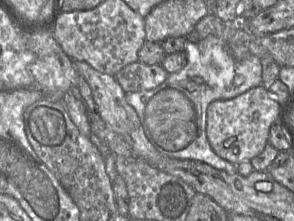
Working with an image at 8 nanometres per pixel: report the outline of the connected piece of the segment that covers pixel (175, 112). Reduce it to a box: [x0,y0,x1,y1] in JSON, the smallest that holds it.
[126,35,262,174]

